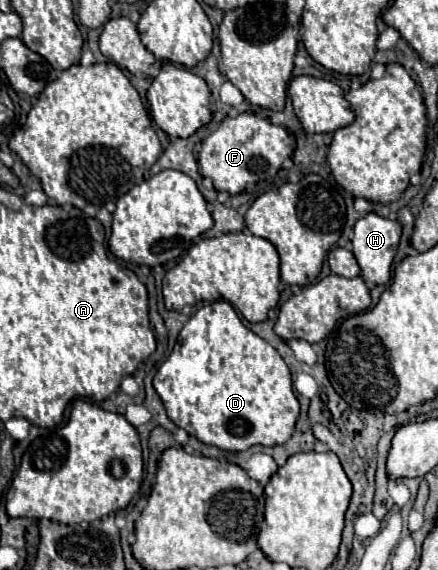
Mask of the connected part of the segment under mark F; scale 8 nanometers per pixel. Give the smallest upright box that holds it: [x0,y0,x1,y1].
[199,113,295,195]

